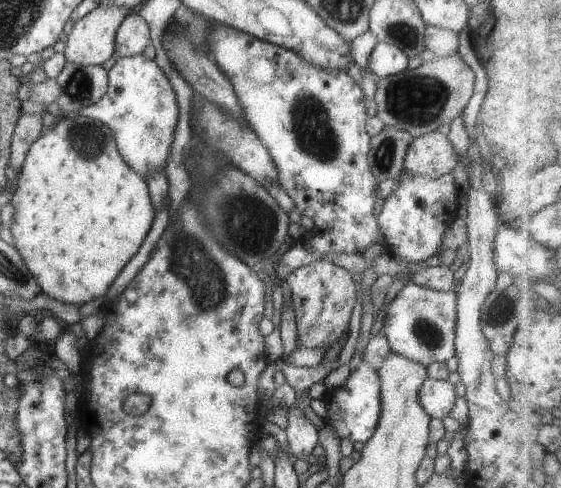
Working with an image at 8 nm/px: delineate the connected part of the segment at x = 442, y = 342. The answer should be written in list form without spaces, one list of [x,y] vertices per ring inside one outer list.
[[[412,281],[402,286],[384,311],[382,333],[392,353],[428,367],[454,357],[457,297],[453,290],[436,291]]]

